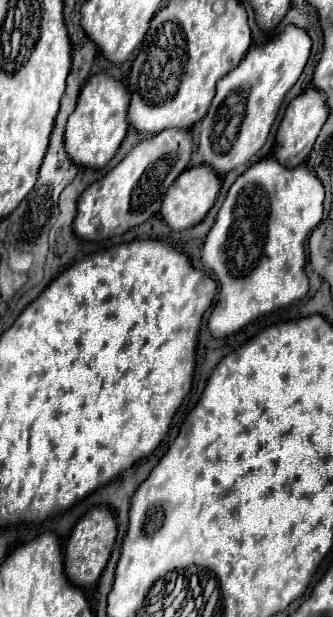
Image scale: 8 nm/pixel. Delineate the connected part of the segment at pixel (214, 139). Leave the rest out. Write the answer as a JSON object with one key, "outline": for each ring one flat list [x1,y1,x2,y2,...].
{"outline":[[289,25,273,41,253,47,245,59,217,83,217,95,201,121,199,153,205,165,211,165,219,175,225,175,237,165,247,163,263,147,285,93,303,73,309,51,311,39,307,31]]}

